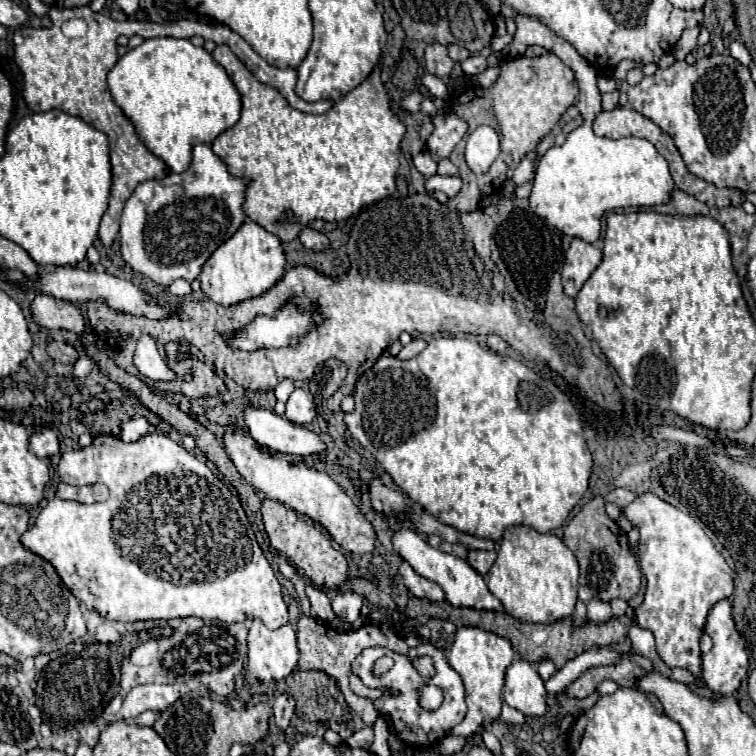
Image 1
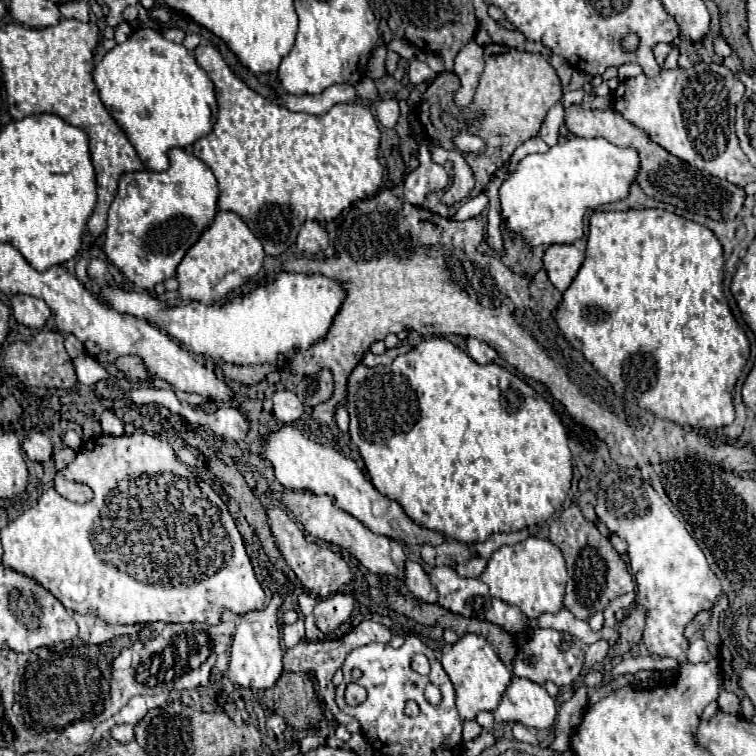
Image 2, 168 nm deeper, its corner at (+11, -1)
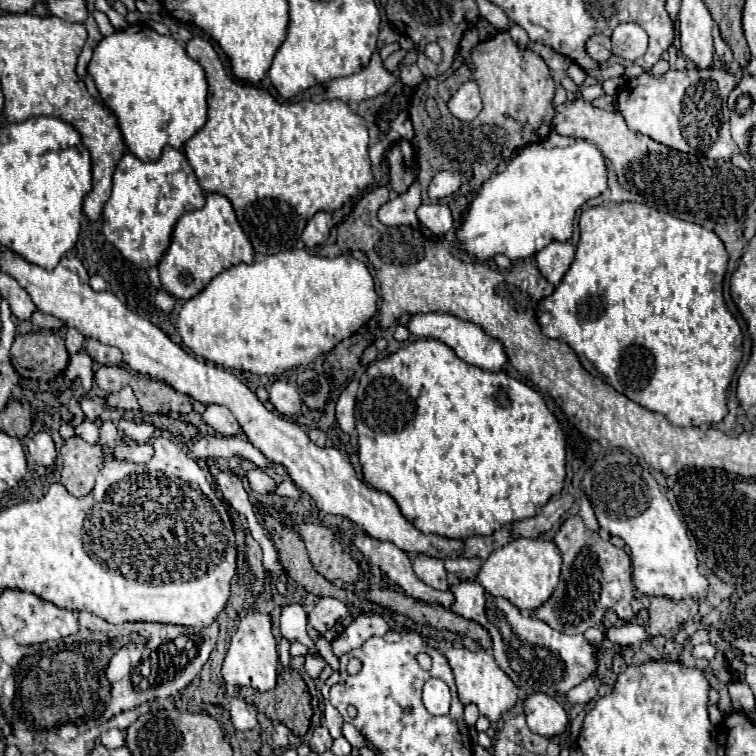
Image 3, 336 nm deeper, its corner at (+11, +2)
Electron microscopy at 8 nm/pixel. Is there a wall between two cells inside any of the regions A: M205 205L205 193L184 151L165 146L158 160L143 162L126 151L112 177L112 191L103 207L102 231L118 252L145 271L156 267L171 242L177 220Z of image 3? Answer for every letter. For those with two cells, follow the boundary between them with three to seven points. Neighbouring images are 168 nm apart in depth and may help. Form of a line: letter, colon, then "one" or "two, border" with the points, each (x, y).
A: one

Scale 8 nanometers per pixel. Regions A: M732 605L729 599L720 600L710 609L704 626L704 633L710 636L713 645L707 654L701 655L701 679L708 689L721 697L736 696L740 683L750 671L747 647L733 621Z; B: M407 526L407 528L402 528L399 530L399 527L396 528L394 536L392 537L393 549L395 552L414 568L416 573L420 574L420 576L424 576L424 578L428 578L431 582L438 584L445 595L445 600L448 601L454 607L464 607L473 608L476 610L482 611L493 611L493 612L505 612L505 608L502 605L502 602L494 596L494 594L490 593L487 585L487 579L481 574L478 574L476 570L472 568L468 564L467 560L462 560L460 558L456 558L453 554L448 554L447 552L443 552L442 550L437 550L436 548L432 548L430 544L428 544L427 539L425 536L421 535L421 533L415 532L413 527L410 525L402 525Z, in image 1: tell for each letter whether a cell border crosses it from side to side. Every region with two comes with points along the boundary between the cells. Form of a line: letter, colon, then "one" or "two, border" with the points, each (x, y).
A: one
B: one

